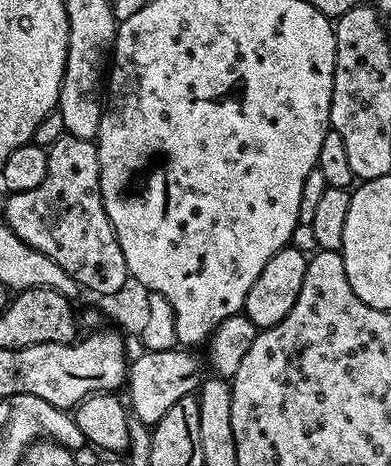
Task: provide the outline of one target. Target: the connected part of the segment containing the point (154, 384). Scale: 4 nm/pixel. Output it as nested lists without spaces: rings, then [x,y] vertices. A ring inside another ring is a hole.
[[[174,347],[161,351],[141,351],[137,358],[132,358],[127,369],[128,400],[131,402],[131,412],[134,413],[147,426],[156,425],[173,404],[179,399],[190,396],[198,388],[196,352],[185,347]]]

